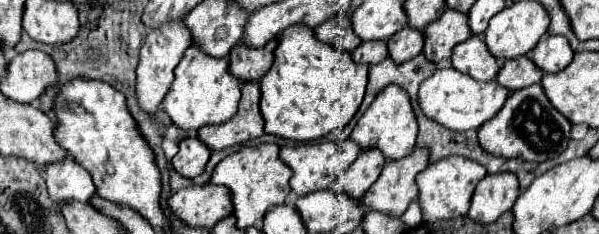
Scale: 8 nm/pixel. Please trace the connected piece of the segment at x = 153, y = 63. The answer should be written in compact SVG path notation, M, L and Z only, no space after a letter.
M174 22L174 26L162 26L162 30L150 30L146 36L146 42L140 52L140 64L136 70L138 76L138 102L140 108L154 114L166 96L172 80L174 80L174 68L180 64L184 50L190 46L190 38L186 38L186 30L182 30L182 22Z

